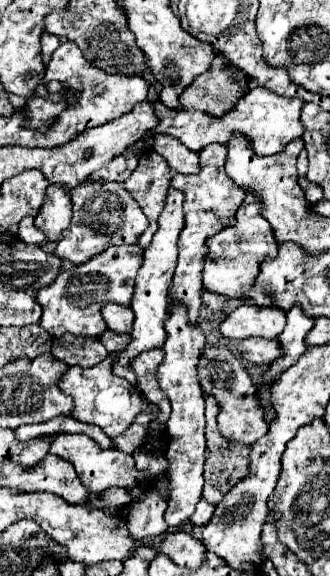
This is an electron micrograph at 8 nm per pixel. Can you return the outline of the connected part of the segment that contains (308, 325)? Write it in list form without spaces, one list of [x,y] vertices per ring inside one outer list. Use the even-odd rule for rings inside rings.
[[[294,306],[288,314],[286,314],[288,322],[284,332],[278,336],[282,350],[284,350],[284,358],[280,358],[278,362],[274,362],[272,366],[268,366],[268,372],[262,376],[264,384],[270,384],[272,378],[276,378],[278,374],[282,374],[284,370],[288,370],[294,362],[298,362],[298,358],[306,352],[306,344],[304,338],[306,334],[314,328],[314,318],[306,318],[306,314],[302,314],[300,306]]]

